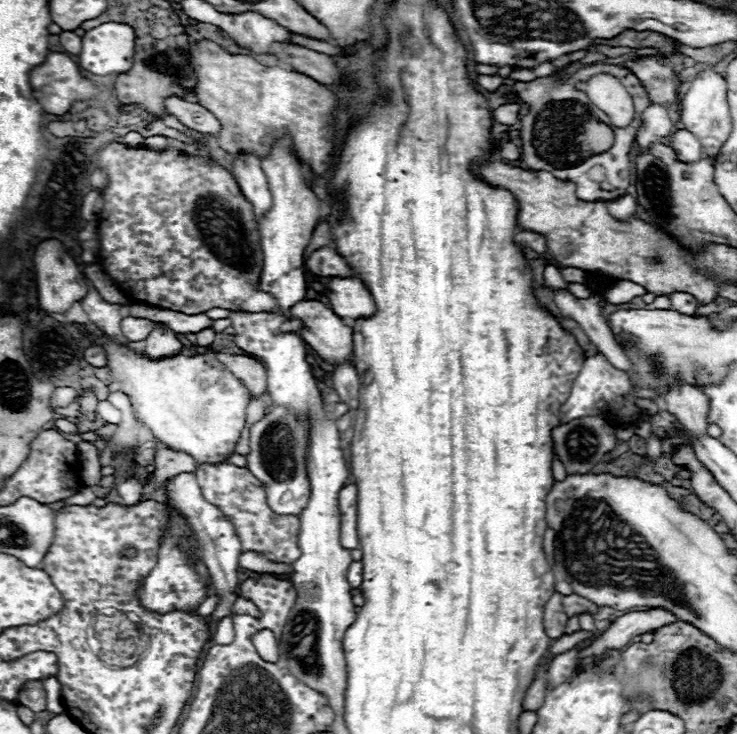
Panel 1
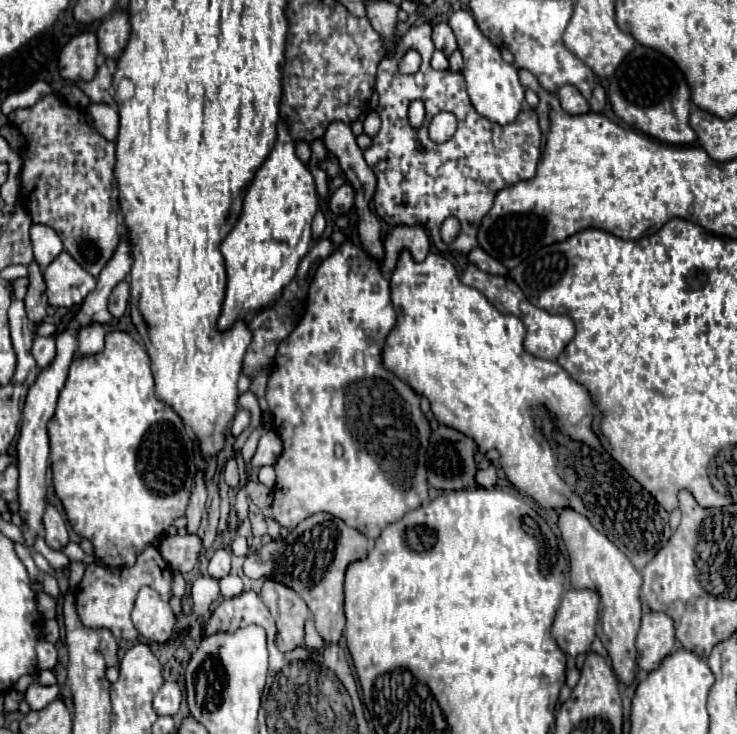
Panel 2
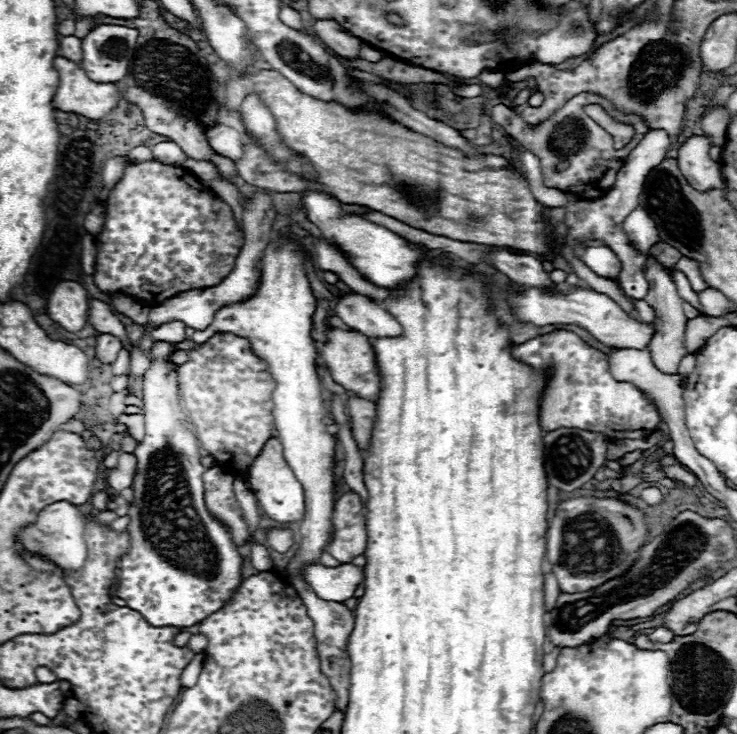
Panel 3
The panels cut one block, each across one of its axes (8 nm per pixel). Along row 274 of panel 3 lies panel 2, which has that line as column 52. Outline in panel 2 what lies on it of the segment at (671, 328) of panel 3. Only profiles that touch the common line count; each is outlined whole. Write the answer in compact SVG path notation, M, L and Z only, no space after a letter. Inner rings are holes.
M40 640L36 646L36 654L38 654L38 670L54 670L54 666L58 664L58 650L50 642Z

